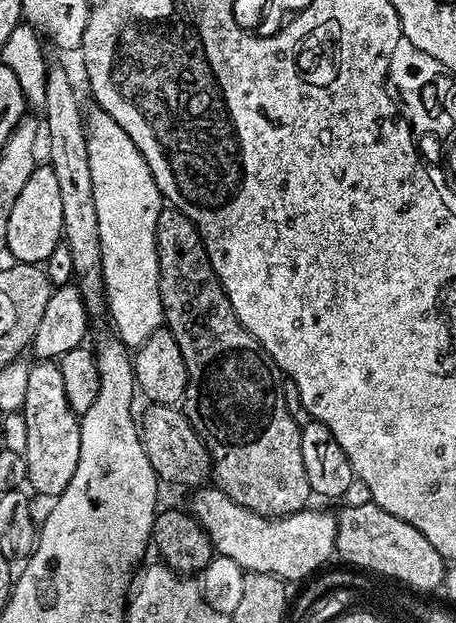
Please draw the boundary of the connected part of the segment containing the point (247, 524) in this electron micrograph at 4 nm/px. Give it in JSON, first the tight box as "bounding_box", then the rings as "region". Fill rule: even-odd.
{"bounding_box":[191,487,337,583],"region":[[[201,487],[194,493],[197,494],[193,497],[191,512],[203,531],[207,531],[216,555],[233,559],[245,573],[266,573],[292,583],[303,577],[312,578],[318,570],[330,564],[329,556],[334,556],[337,519],[332,512],[306,507],[291,515],[264,517],[241,507],[222,489]]]}

